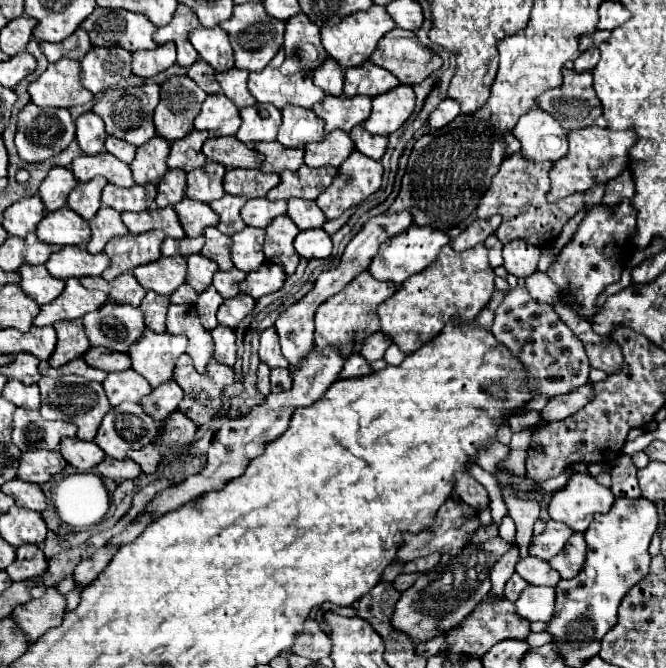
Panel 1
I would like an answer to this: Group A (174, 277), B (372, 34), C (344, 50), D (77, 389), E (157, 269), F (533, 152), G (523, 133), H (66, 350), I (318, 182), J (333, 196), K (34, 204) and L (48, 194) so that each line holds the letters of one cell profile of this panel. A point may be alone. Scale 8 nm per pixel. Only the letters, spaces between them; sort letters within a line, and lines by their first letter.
A E
B C
D
F G
H
I
J
K
L

